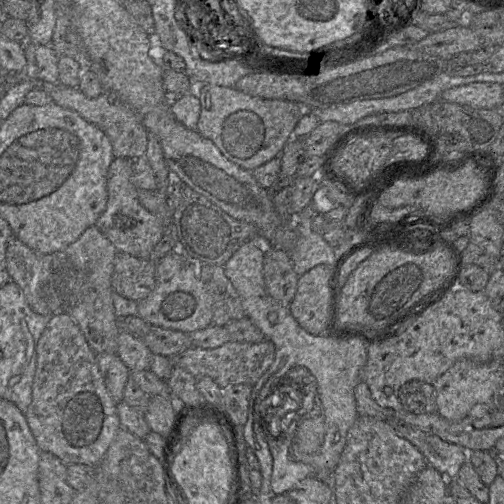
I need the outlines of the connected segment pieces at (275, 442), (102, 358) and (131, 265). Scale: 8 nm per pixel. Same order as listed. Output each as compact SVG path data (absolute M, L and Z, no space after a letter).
M287 430L284 435L270 435L267 443L273 460L271 490L274 495L286 494L300 481L307 477L314 476L311 466L291 459L290 430Z
M117 353L97 354L97 363L109 395L115 403L122 401L125 384L130 377L129 368Z
M117 252L112 273L112 288L124 298L140 301L155 287L156 265L149 259L138 259Z

